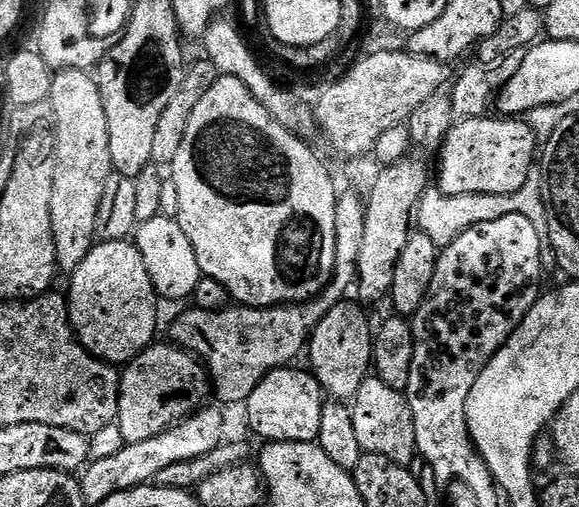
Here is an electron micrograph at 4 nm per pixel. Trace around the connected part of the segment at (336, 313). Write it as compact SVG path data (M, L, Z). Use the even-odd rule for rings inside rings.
M343 301L333 307L324 321L320 321L320 325L314 328L308 340L309 370L318 378L323 392L338 401L353 400L356 389L360 389L372 371L372 323L370 327L365 313L361 311L363 308L357 302L350 302Z

